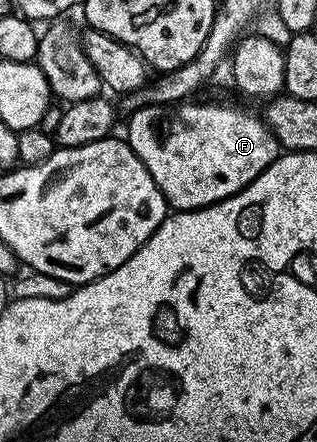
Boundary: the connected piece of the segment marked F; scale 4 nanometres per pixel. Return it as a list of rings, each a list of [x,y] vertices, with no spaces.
[[[198,101],[177,105],[151,102],[151,107],[142,107],[131,113],[130,124],[124,132],[126,142],[136,157],[140,157],[144,169],[152,173],[152,181],[156,181],[160,193],[175,212],[198,211],[222,199],[231,199],[252,180],[260,177],[268,165],[277,161],[280,154],[276,137],[261,114],[253,115],[242,107],[229,107],[226,103],[194,102]]]

